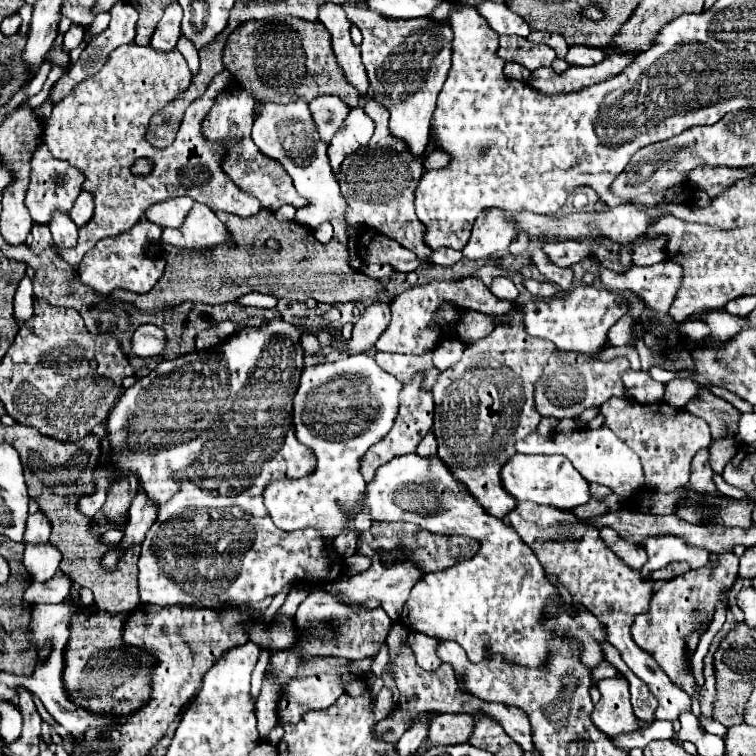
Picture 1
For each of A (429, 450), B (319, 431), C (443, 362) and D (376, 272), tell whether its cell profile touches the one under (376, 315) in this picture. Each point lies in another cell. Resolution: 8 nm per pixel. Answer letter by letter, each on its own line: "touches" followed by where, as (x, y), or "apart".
A: apart
B: touches (359, 352)
C: apart
D: apart

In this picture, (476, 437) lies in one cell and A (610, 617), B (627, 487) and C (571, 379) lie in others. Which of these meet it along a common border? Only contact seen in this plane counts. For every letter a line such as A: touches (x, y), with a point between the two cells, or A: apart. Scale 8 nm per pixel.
A: touches (511, 510)
B: touches (522, 438)
C: touches (535, 384)

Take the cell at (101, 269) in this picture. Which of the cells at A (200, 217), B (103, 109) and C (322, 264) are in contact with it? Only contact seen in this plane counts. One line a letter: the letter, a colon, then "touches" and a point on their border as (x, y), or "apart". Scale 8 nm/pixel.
A: touches (161, 236)
B: touches (109, 236)
C: touches (150, 289)

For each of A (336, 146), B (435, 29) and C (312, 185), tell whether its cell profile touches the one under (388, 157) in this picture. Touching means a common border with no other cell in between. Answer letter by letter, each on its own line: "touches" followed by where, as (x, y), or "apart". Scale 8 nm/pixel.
A: touches (372, 122)
B: touches (390, 131)
C: touches (342, 195)

